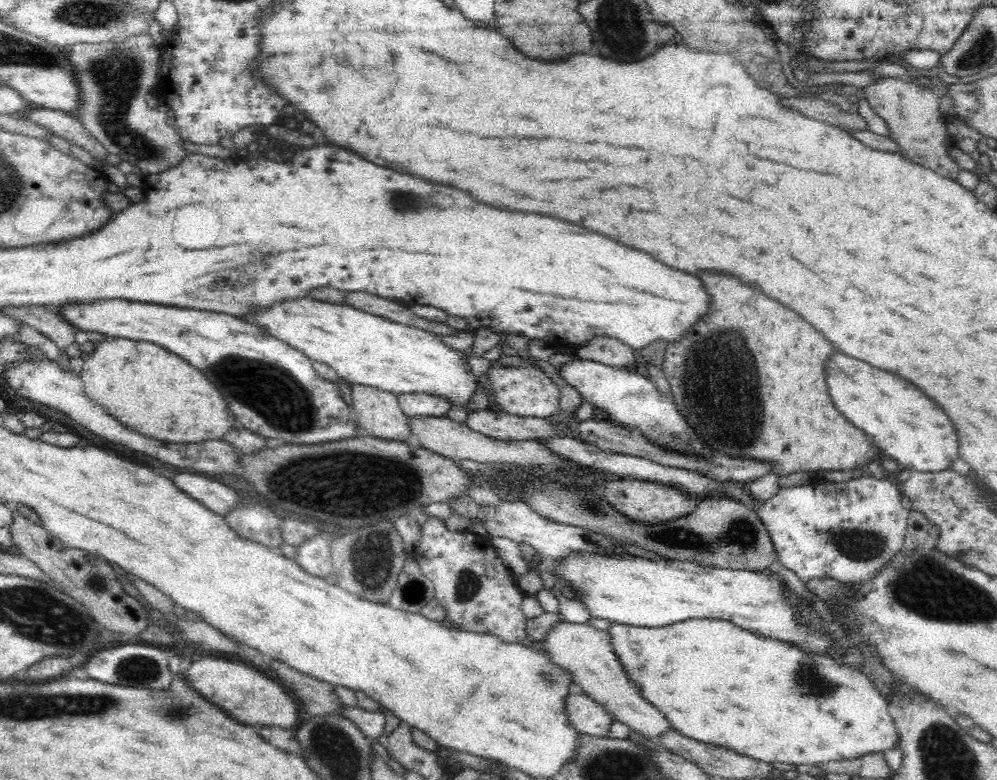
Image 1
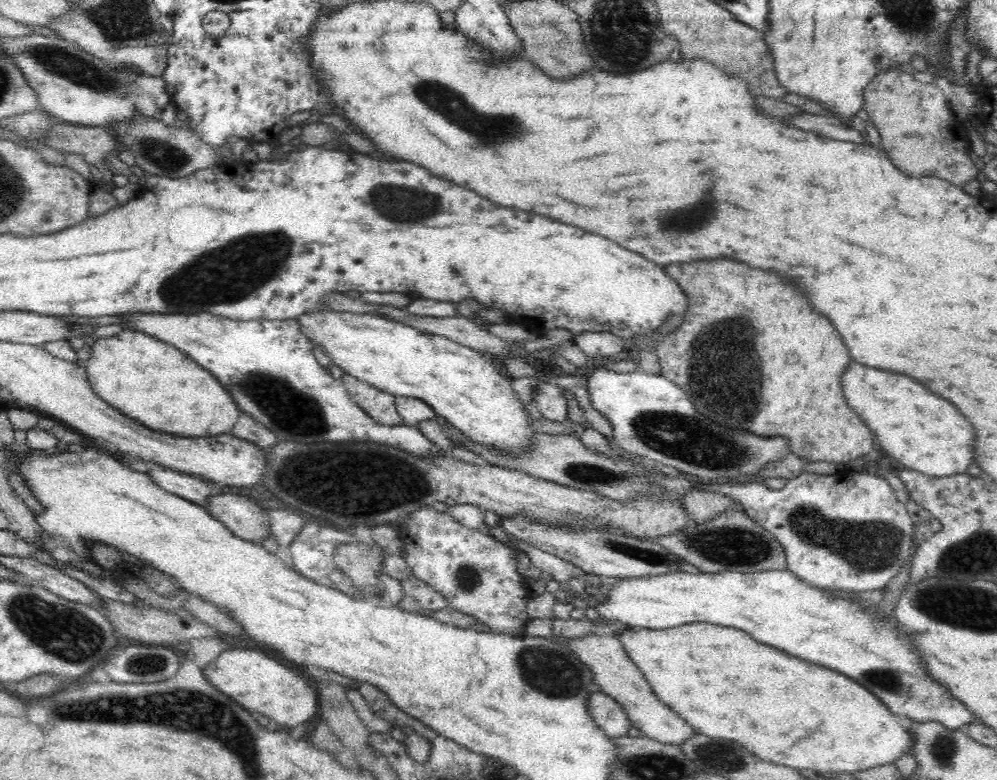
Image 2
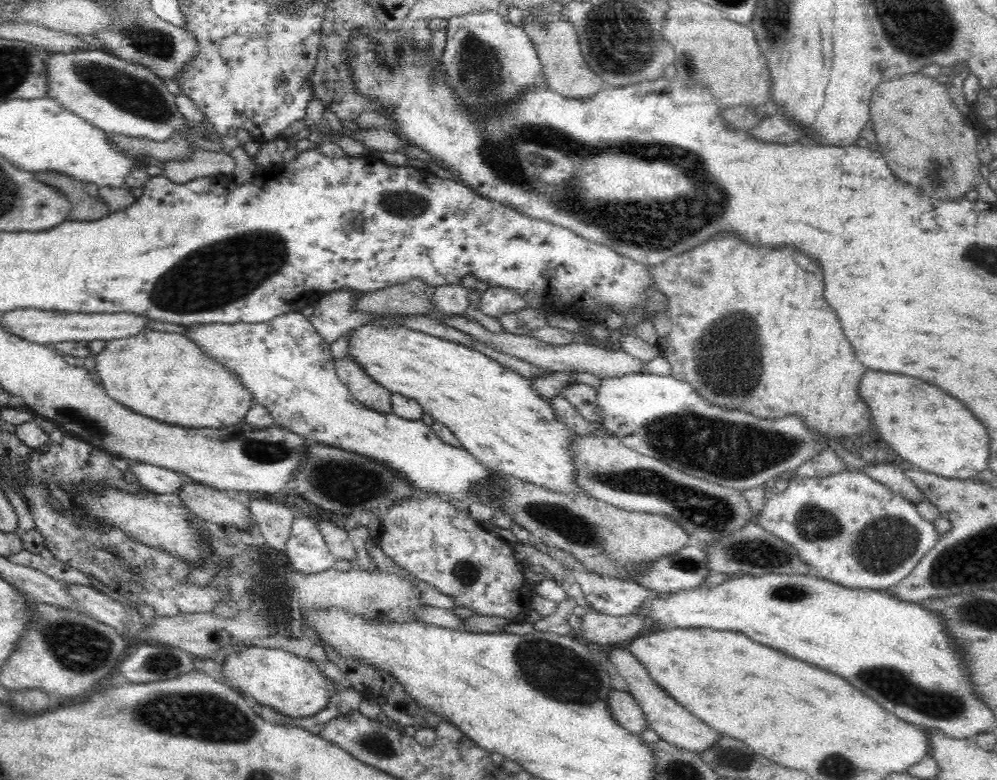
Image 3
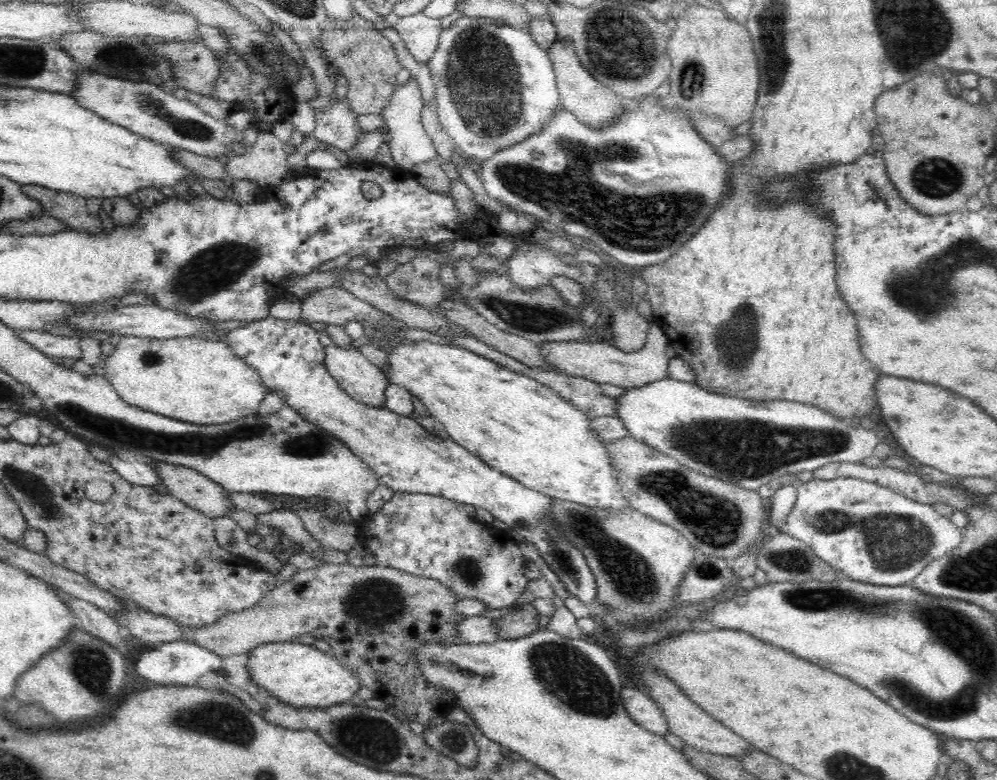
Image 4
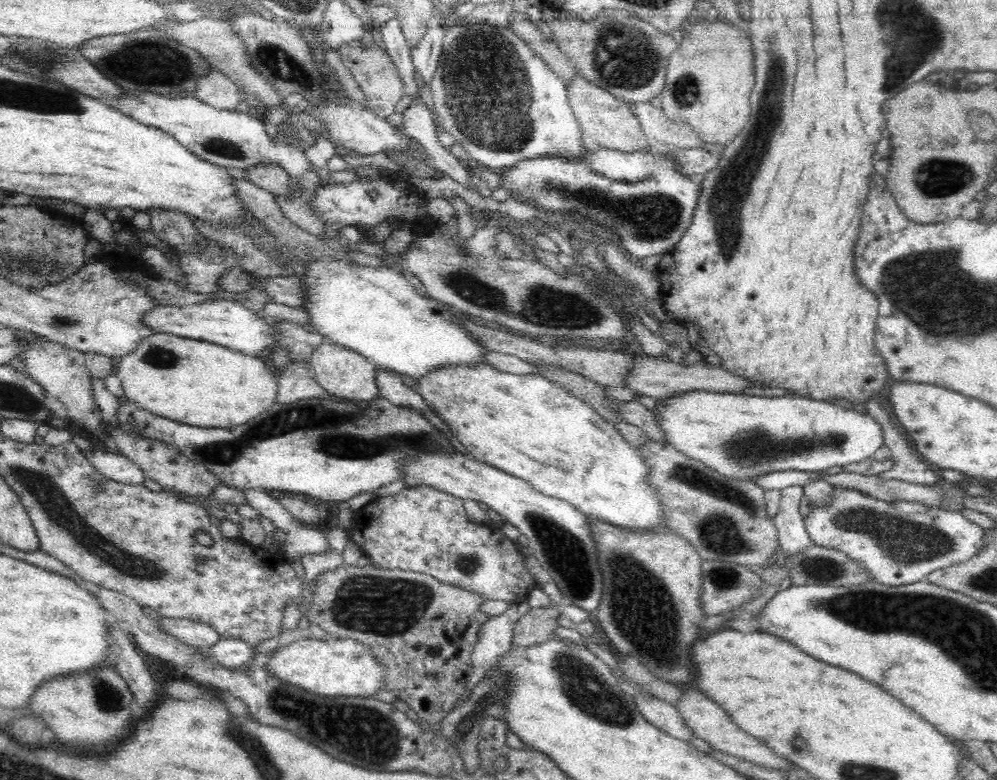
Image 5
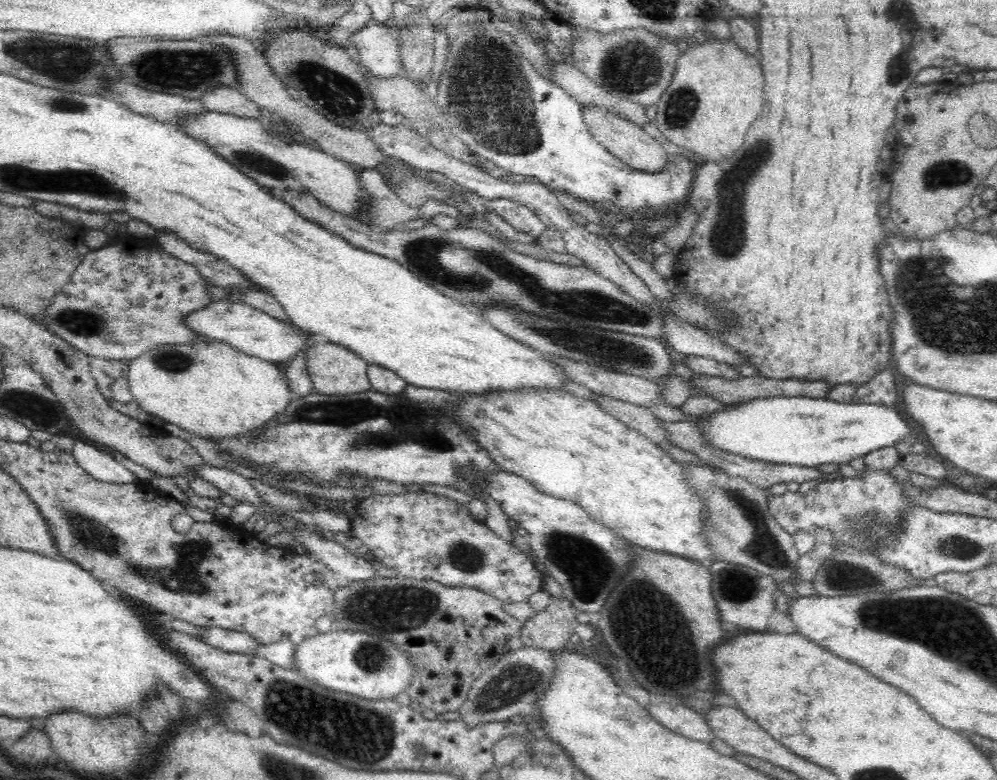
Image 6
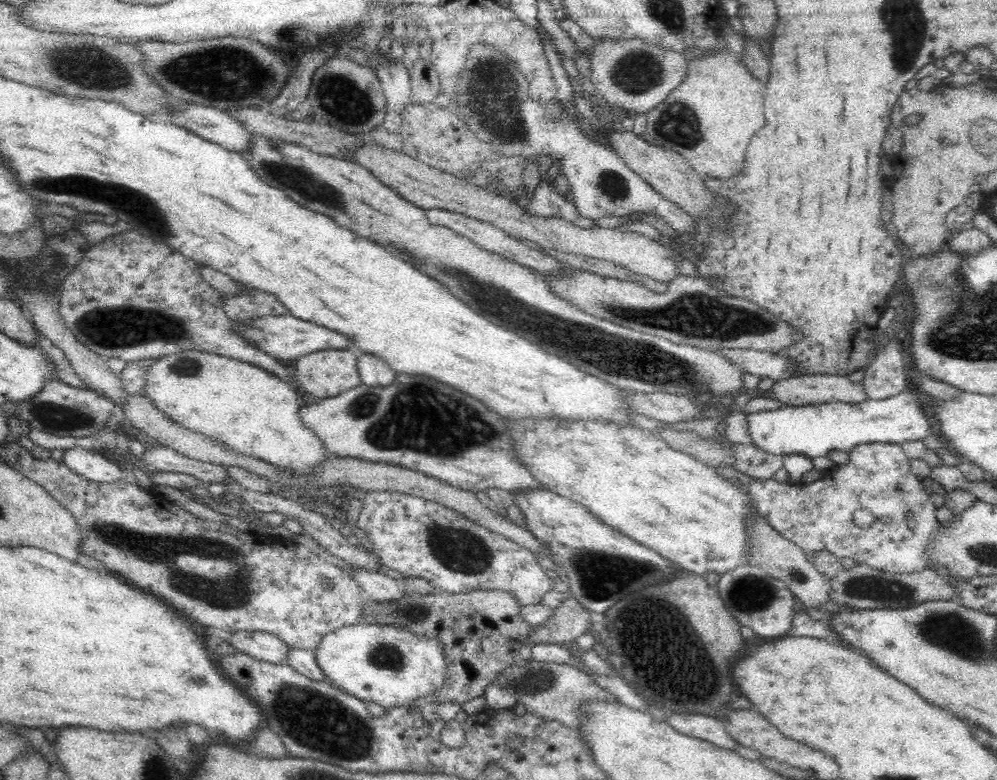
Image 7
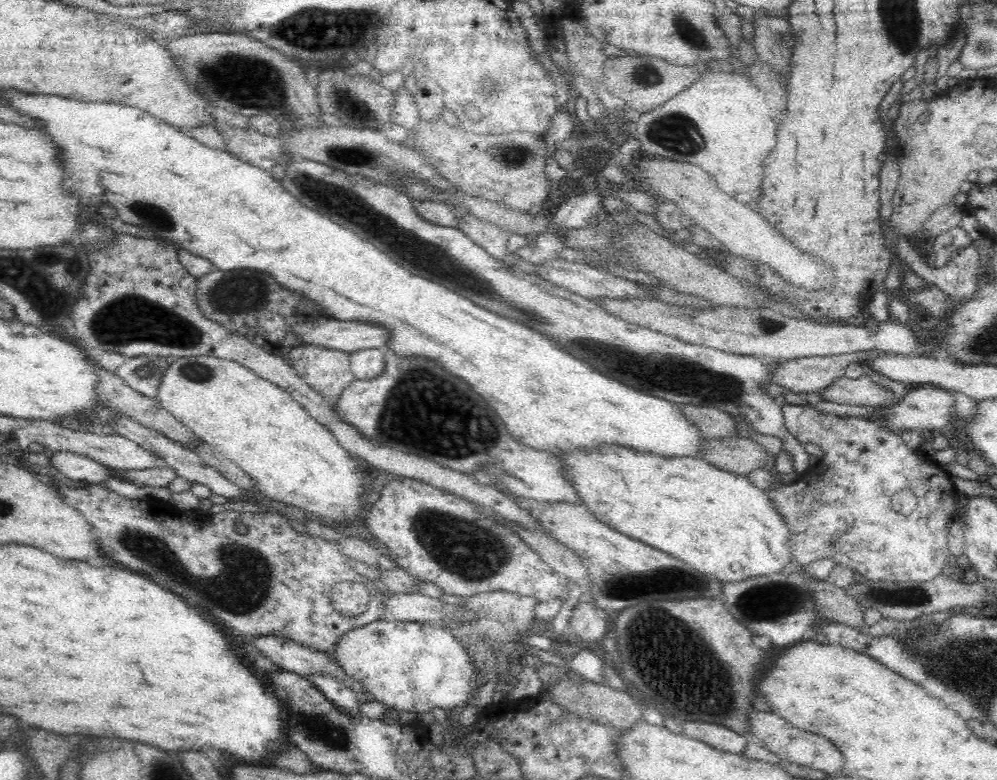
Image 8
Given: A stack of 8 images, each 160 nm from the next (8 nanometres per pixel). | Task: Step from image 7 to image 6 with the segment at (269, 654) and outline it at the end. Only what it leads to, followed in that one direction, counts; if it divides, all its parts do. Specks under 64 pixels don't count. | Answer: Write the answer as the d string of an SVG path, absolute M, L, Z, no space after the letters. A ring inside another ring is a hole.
M216 626L201 627L201 634L206 644L232 653L249 654L262 645L246 632Z

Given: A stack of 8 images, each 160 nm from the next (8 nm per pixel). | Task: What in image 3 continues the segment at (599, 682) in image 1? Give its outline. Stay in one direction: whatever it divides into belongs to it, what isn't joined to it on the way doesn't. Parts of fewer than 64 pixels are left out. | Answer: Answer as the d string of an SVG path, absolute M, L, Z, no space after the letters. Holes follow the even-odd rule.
M626 645L611 650L608 661L612 662L617 668L617 672L627 682L627 691L632 694L636 701L640 703L644 717L648 721L648 728L651 728L658 734L661 740L669 742L674 746L680 747L682 750L690 752L704 752L708 748L712 748L716 744L716 740L720 738L720 734L716 730L712 730L706 722L702 722L700 718L696 718L694 714L690 714L688 710L684 710L676 699L668 695L654 679L650 676L646 667L632 654Z

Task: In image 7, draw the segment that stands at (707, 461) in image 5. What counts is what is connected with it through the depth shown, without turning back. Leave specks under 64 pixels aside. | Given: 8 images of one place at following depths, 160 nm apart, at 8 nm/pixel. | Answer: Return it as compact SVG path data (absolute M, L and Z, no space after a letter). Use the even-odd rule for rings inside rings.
M912 390L909 392L901 392L896 396L891 396L891 398L886 398L885 400L870 400L867 399L865 402L860 402L857 404L847 404L844 402L830 402L829 404L822 405L809 405L809 406L786 406L784 409L758 412L750 414L747 418L749 425L749 434L751 434L751 440L753 440L753 444L756 447L774 455L782 455L783 454L802 454L810 457L810 459L816 458L817 456L827 456L830 450L841 450L842 452L848 452L853 446L869 443L869 442L883 442L883 443L898 443L902 444L906 441L913 440L922 440L926 438L930 433L930 422L928 422L928 414L926 414L926 410L924 410L924 404L919 400L919 391L916 390L918 394L914 394Z

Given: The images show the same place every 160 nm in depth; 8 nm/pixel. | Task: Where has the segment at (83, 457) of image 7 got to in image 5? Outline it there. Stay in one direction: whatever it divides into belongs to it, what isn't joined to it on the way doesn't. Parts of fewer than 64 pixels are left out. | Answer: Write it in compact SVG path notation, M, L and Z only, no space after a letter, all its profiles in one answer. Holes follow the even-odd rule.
M95 448L85 453L85 457L98 473L118 483L136 485L143 484L146 479L142 469L122 454L117 455Z

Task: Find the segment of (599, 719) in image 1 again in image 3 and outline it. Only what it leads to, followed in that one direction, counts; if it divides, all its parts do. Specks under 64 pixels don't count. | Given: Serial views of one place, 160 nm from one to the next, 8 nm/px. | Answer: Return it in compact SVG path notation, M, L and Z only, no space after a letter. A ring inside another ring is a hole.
M612 689L608 694L608 709L620 726L632 734L640 735L649 729L640 703L628 691Z

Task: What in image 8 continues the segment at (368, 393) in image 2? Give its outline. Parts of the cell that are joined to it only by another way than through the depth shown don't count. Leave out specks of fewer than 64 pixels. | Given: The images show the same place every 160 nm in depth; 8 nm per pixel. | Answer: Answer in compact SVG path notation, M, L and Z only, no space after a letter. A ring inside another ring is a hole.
M302 344L291 350L290 364L309 386L334 399L357 380L351 370L350 353L342 351Z

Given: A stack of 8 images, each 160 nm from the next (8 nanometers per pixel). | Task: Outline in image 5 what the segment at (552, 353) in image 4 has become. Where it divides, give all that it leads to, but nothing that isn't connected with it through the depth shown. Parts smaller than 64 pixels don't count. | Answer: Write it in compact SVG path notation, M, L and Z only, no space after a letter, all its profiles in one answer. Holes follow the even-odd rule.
M636 356L634 358L633 368L627 377L627 384L624 387L630 388L641 396L651 396L658 401L666 401L675 398L678 394L684 392L694 392L701 390L702 392L712 392L714 394L720 392L722 394L742 394L746 388L752 386L746 377L737 376L732 372L728 372L720 367L708 365L703 360L698 361L694 366L681 366L676 362L662 359L662 356Z

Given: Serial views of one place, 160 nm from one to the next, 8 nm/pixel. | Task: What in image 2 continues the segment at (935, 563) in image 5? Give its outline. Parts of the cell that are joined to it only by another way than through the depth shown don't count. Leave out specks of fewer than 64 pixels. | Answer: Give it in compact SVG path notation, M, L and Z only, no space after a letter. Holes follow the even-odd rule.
M850 468L827 476L806 472L780 490L772 490L757 479L694 488L696 482L689 477L672 478L656 470L649 478L653 484L668 489L668 494L678 497L690 489L702 489L736 499L740 510L780 541L788 569L802 581L821 589L858 593L884 589L898 576L902 564L917 552L914 522L895 490L885 479L850 472Z

